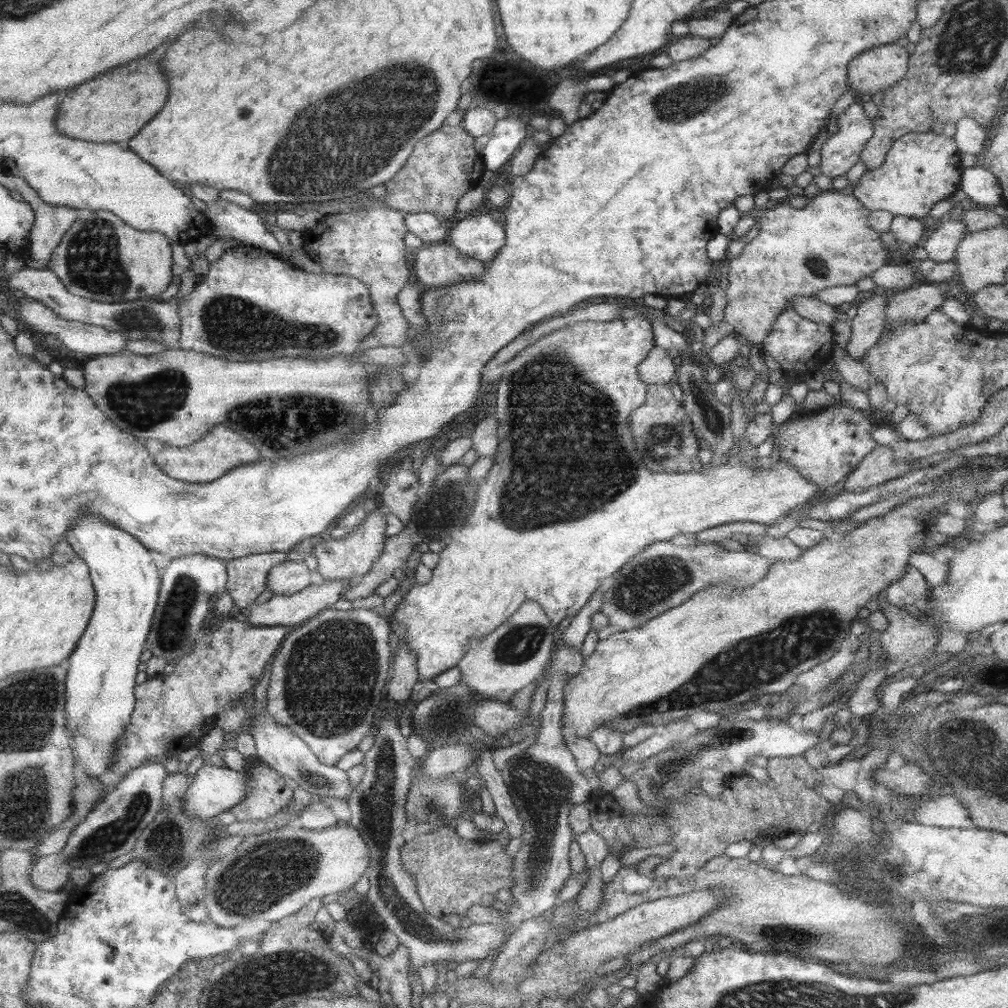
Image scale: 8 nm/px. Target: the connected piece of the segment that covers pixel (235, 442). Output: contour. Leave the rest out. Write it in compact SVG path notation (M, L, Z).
M214 425L206 435L186 447L175 447L168 443L154 456L154 462L161 468L162 472L175 480L182 480L190 483L208 483L217 480L231 468L261 460L258 449L241 434L226 428L224 425Z

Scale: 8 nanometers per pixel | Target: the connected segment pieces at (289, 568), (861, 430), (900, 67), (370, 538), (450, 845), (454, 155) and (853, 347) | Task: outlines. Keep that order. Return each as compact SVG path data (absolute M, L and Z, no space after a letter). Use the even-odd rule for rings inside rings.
M286 560L270 569L266 589L274 595L291 595L312 583L312 571L303 561Z
M839 401L828 407L792 415L779 426L776 435L772 433L773 422L770 412L756 412L750 419L750 425L746 427L744 438L755 448L767 438L772 438L775 446L780 449L780 459L790 461L802 477L812 481L825 492L841 485L864 456L876 447L876 442L870 438L870 431L878 422L879 419L871 413Z
M886 43L878 47L872 47L854 57L848 63L848 85L859 96L868 92L875 94L878 91L884 92L888 87L898 83L906 75L909 63L909 53L905 47L896 43Z
M378 505L370 514L366 514L362 524L354 532L341 539L321 540L322 544L318 544L313 553L318 561L317 571L323 580L346 580L354 583L370 571L384 549L386 512L382 505Z
M454 826L436 829L430 834L416 835L410 841L405 842L401 848L401 859L404 868L408 869L416 879L416 890L426 912L442 922L448 922L448 918L454 914L461 920L466 912L474 906L492 907L496 902L496 894L502 888L512 888L512 856L506 853L505 846L497 840L468 840L461 838Z
M444 123L420 139L406 164L386 186L383 204L391 210L411 213L430 213L441 219L456 214L457 203L472 187L477 186L485 171L480 154L474 149L474 137L461 125Z
M875 295L857 307L857 314L851 321L850 340L846 352L856 360L866 357L868 350L880 340L886 324L886 295Z

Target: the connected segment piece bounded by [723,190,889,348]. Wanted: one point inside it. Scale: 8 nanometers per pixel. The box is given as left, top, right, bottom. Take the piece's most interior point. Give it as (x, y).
(828, 243)

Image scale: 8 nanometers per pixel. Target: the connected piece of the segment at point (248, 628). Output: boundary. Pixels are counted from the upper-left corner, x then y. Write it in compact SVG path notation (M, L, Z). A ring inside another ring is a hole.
M231 618L224 621L216 630L203 634L192 645L192 653L182 657L175 664L172 674L160 674L146 680L146 683L135 687L135 710L131 715L130 725L122 740L118 740L118 751L115 753L111 771L122 776L128 771L156 762L166 755L179 754L181 751L195 746L212 727L216 726L217 716L226 708L231 708L246 692L260 682L266 671L266 663L274 656L289 628L274 626L253 626L247 621L237 621Z

